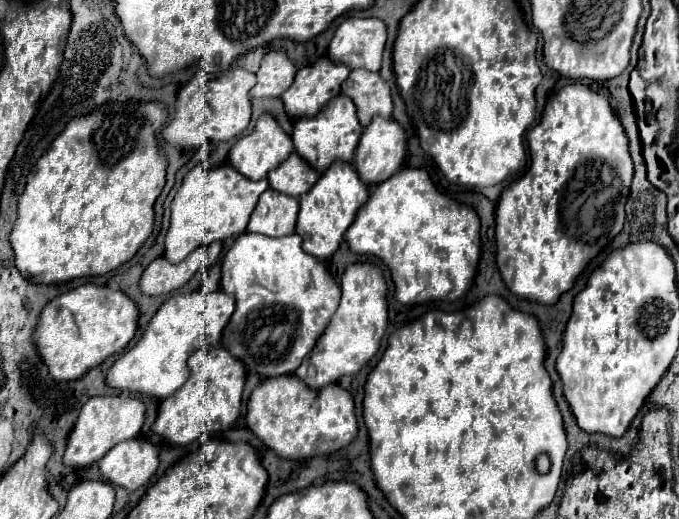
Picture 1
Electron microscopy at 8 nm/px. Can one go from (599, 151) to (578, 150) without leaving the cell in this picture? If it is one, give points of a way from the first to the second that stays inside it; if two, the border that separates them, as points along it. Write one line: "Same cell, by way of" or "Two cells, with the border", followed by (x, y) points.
Same cell, by way of (576, 147)

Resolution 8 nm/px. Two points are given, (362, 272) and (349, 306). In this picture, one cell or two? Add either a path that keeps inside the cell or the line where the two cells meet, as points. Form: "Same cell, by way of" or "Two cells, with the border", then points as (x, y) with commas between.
Same cell, by way of (346, 281), (355, 307)

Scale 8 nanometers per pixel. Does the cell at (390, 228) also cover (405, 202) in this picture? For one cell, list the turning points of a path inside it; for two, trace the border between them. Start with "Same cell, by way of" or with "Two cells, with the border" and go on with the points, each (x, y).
Same cell, by way of (393, 226)

